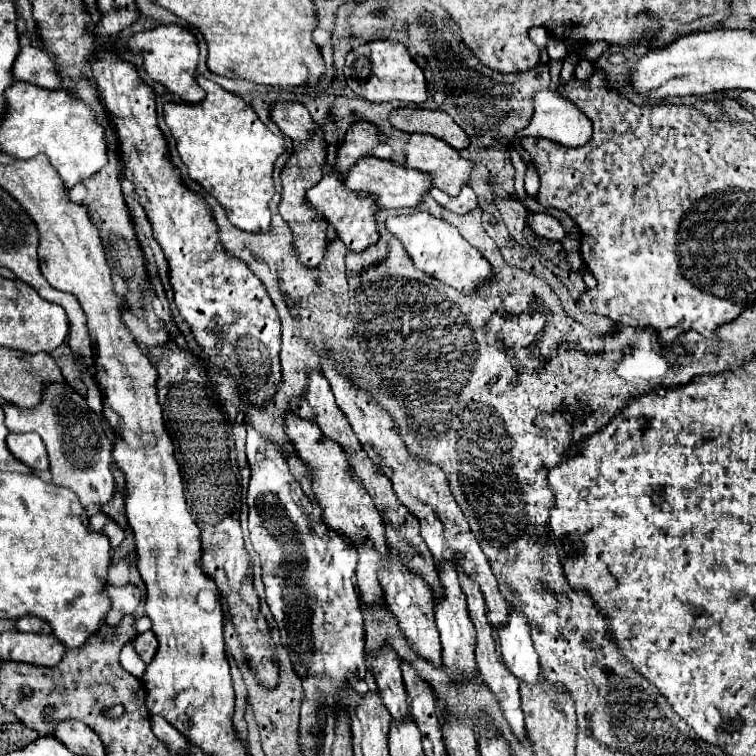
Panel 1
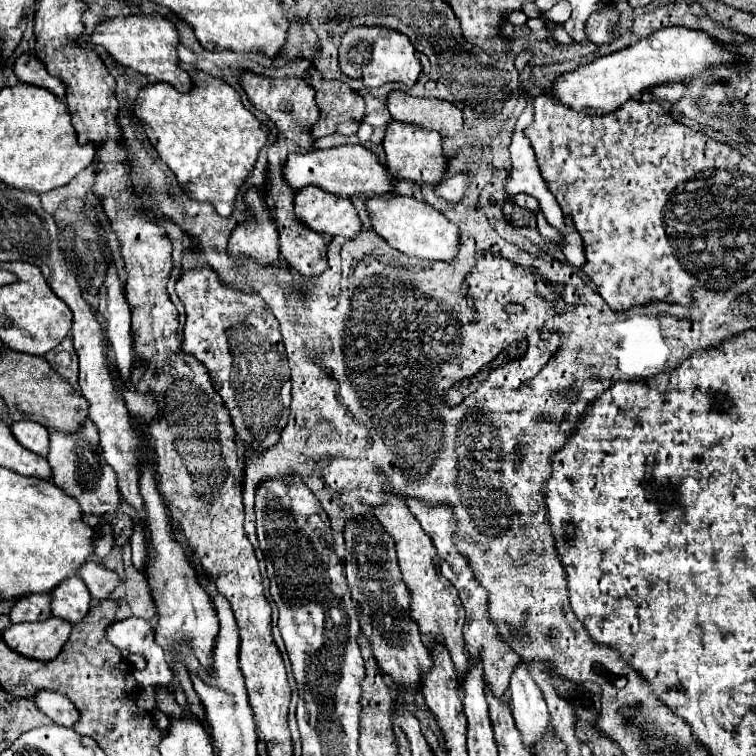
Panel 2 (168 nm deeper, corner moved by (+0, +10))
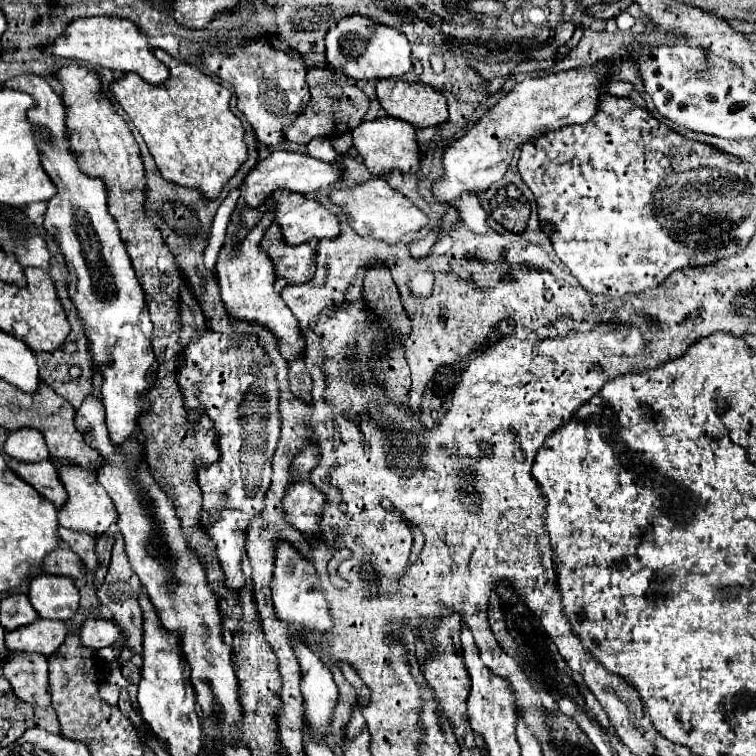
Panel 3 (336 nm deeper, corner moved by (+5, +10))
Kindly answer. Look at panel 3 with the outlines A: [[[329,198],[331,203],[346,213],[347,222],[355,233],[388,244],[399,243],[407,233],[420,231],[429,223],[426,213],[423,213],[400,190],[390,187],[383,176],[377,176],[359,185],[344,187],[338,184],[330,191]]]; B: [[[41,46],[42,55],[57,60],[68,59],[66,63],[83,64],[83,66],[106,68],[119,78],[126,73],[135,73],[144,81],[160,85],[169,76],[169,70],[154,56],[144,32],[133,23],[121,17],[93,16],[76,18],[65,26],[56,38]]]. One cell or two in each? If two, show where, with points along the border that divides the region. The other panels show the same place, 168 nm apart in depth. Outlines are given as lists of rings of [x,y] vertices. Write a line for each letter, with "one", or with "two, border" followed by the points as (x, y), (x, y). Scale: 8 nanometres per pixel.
A: one
B: one

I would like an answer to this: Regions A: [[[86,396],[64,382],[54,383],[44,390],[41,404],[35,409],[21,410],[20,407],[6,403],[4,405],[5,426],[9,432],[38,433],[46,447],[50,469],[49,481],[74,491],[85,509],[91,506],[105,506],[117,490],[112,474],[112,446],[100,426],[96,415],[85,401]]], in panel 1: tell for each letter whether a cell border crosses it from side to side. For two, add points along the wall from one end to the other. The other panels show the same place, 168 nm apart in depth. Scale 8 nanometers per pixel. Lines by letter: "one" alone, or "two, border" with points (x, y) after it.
A: one

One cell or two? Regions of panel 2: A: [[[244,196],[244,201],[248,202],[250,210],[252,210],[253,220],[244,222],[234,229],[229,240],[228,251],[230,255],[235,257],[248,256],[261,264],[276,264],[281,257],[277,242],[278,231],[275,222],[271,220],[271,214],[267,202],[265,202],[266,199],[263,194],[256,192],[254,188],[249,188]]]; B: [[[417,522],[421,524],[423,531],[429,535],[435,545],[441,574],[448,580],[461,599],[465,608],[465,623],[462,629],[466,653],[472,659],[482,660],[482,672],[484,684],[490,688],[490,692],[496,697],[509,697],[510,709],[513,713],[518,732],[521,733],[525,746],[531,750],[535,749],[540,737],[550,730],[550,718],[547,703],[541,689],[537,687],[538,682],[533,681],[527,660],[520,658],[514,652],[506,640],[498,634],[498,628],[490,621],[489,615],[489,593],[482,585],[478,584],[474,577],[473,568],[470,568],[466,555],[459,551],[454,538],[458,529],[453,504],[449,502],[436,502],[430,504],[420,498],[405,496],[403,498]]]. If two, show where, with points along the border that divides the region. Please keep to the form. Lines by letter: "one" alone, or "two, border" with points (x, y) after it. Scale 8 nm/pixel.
A: one
B: two, border (520, 658), (509, 678), (508, 694)

